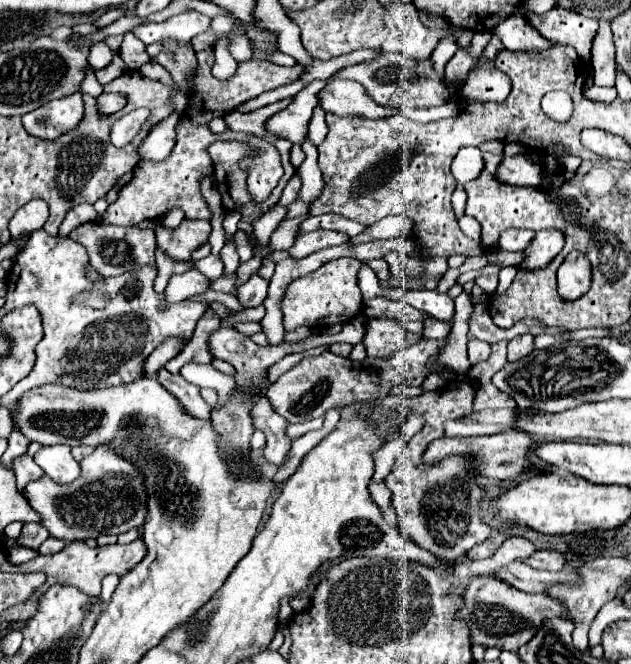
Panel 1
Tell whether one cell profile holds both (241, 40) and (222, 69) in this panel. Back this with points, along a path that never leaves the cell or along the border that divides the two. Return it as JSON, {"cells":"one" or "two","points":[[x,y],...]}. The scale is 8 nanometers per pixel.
{"cells":"two","points":[[231,35],[231,43],[229,46],[230,55],[231,58],[235,59],[238,63]]}

